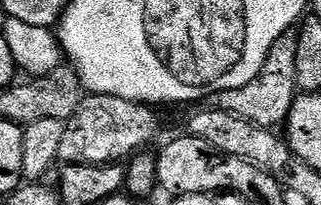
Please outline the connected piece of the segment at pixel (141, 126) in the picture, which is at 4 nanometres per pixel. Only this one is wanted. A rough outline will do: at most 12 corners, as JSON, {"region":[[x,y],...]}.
{"region":[[87,94],[59,160],[121,164],[162,131],[153,106]]}

